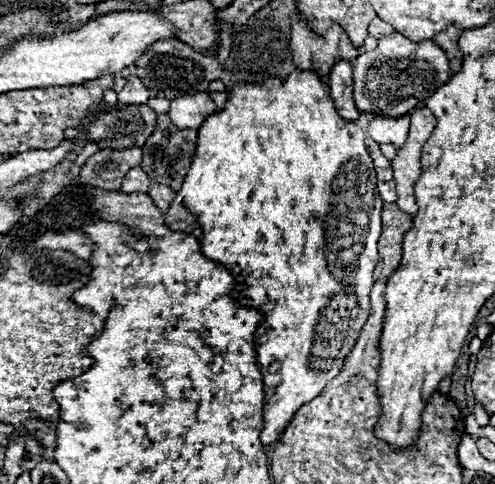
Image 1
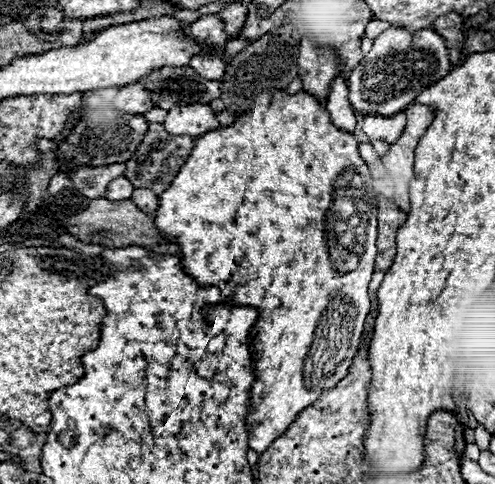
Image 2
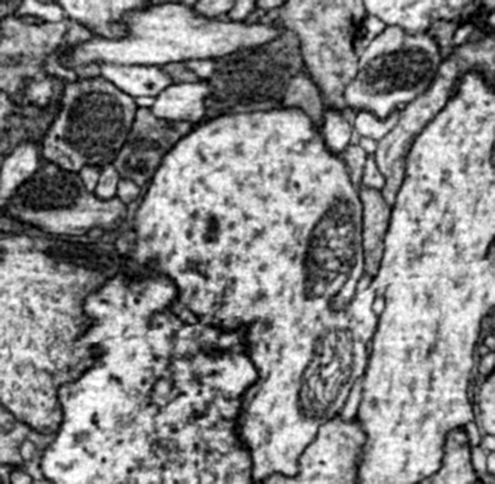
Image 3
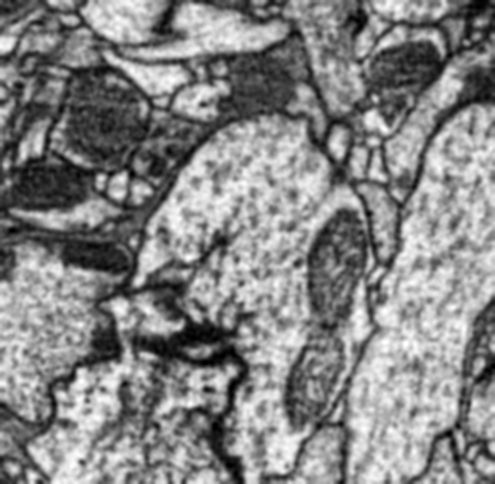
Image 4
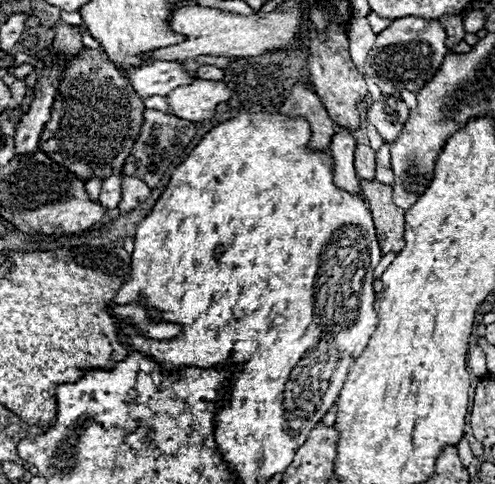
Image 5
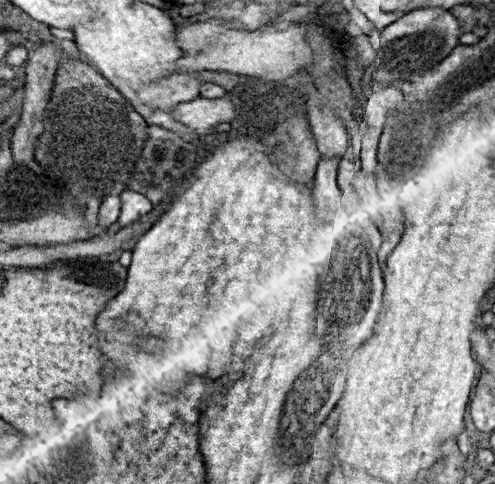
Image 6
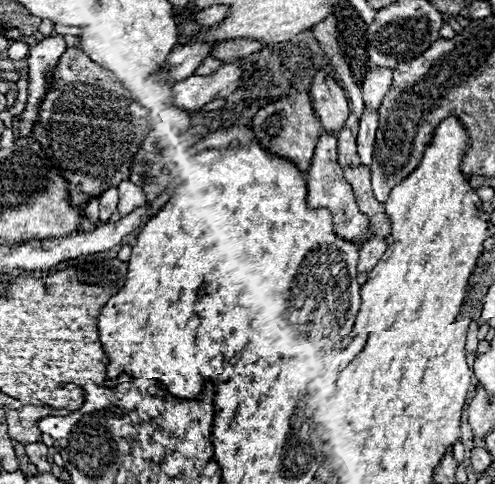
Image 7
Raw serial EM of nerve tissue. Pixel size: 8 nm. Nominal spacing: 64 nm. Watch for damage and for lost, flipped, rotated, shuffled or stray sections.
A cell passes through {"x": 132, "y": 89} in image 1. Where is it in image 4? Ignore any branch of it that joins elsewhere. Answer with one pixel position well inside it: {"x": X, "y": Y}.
{"x": 153, "y": 79}

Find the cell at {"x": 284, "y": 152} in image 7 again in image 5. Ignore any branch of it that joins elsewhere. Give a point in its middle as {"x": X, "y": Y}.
{"x": 305, "y": 103}

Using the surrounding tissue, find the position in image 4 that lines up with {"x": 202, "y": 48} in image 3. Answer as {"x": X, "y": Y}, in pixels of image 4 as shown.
{"x": 214, "y": 44}

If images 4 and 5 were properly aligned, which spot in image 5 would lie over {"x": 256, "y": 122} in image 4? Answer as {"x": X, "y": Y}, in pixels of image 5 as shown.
{"x": 253, "y": 118}

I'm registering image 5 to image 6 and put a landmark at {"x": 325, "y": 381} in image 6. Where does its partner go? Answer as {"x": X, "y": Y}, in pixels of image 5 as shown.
{"x": 317, "y": 391}

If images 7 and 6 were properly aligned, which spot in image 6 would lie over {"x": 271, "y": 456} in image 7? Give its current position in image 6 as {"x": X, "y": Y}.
{"x": 255, "y": 454}

